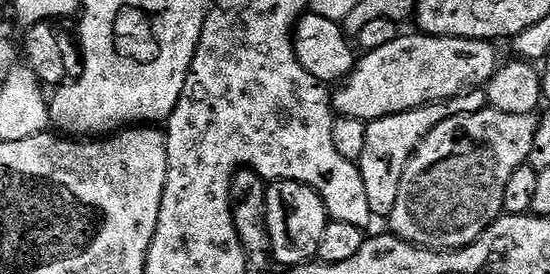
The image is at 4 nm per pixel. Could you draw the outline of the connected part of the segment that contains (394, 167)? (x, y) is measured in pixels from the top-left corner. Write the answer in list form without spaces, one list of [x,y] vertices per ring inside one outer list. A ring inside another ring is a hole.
[[[446,104],[421,106],[418,110],[409,110],[403,114],[393,114],[369,123],[364,136],[364,156],[357,162],[362,173],[364,189],[368,192],[368,208],[372,208],[374,218],[389,219],[392,208],[396,208],[396,195],[400,193],[400,180],[408,160],[418,150],[418,146],[436,128],[439,122],[451,117],[451,107]]]

